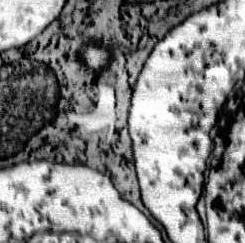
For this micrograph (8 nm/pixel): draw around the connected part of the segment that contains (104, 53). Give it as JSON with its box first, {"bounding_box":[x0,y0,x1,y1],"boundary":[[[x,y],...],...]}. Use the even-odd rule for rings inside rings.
{"bounding_box":[82,45,108,71],"boundary":[[[86,45],[84,53],[82,53],[82,61],[92,69],[98,71],[104,67],[104,57],[108,57],[108,49],[100,47],[100,45]]]}

